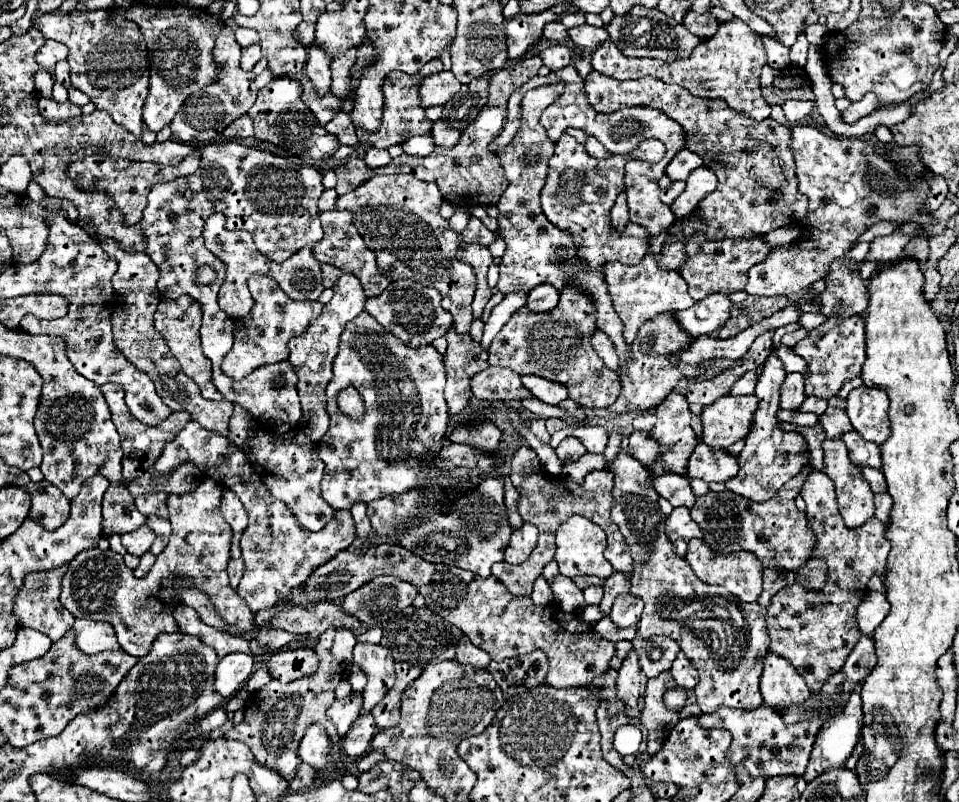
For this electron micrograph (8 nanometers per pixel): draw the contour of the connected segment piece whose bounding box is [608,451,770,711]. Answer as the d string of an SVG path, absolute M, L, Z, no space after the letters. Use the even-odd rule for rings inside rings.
M618 451L618 455L614 457L608 469L614 473L614 481L616 481L612 491L614 495L612 521L620 527L620 533L630 545L632 559L634 559L630 593L644 599L644 613L638 623L640 635L646 639L652 635L664 635L674 639L680 645L680 649L686 653L686 657L696 665L700 673L700 683L694 687L694 693L700 711L716 711L720 707L744 707L744 709L760 707L764 701L758 689L760 675L762 675L758 655L764 655L770 645L770 637L766 631L766 609L760 607L758 603L744 603L736 599L724 587L712 587L702 583L690 569L688 561L676 557L672 549L672 541L664 533L666 515L660 515L660 507L658 507L660 497L654 491L648 469L644 465L636 463L636 459L630 453Z

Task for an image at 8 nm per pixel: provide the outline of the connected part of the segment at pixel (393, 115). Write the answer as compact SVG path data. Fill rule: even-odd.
M430 61L418 75L406 75L406 73L400 73L400 71L392 71L388 75L388 79L384 81L384 87L382 87L384 89L384 117L382 117L380 131L368 133L368 131L362 131L362 129L356 129L358 141L372 145L372 147L378 147L378 149L386 149L390 145L402 145L414 135L430 135L432 123L426 119L424 107L420 105L418 89L420 89L420 83L422 83L424 77L440 73L440 71L442 71L442 61Z

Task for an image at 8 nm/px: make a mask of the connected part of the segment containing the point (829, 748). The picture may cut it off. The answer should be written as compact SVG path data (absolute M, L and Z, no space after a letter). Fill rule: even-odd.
M860 687L850 695L848 705L838 717L828 719L822 729L818 731L810 763L804 773L804 781L810 783L816 779L820 773L834 769L834 767L844 767L846 759L850 757L852 749L860 741L860 731L862 731L862 701L860 701Z

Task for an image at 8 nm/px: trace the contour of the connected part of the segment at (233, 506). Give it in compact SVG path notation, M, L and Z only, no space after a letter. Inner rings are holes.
M226 491L222 495L220 509L224 513L224 519L230 523L232 531L234 531L234 537L232 537L232 553L230 555L232 555L232 559L238 559L238 557L242 557L242 551L240 551L240 535L244 533L244 527L248 527L248 513L244 511L244 505L236 497L236 493L232 493L232 491Z

